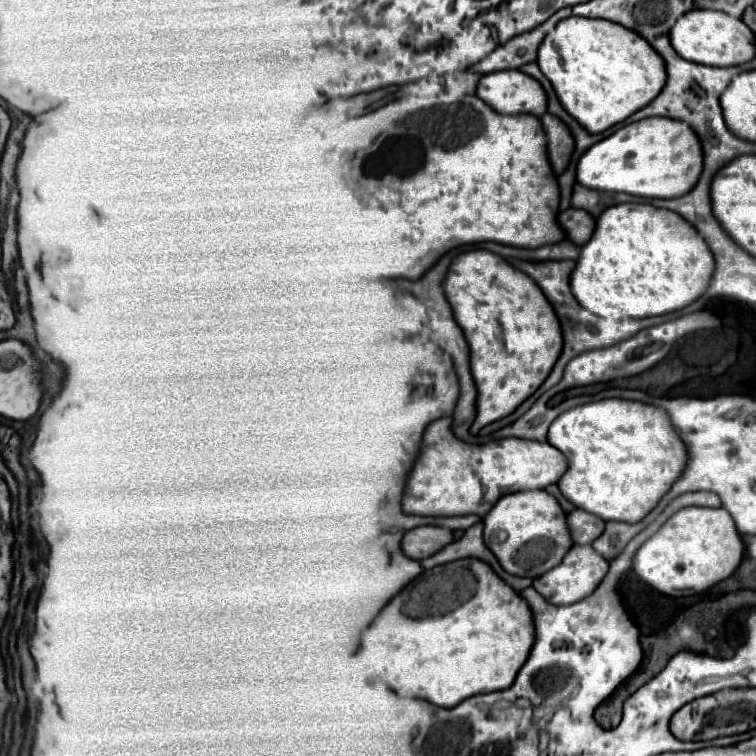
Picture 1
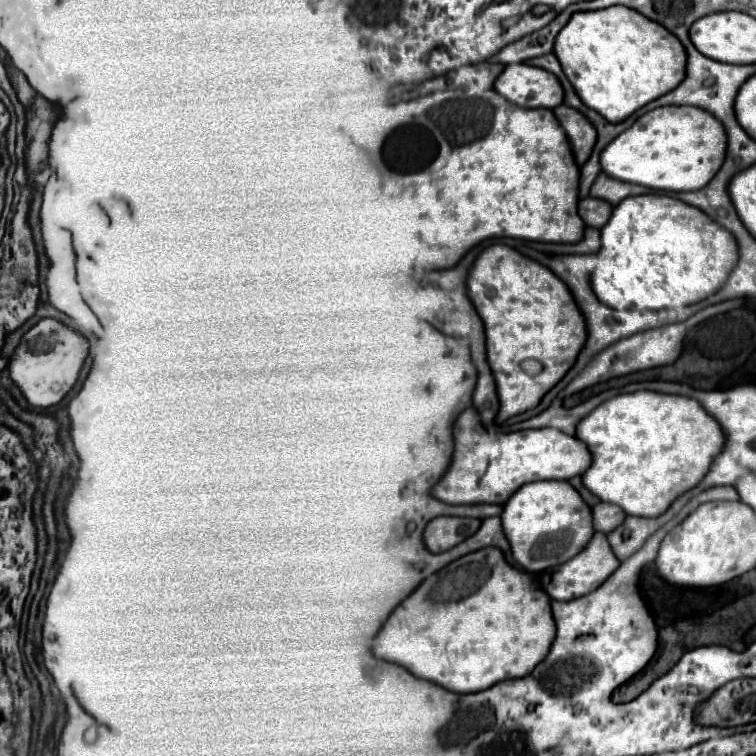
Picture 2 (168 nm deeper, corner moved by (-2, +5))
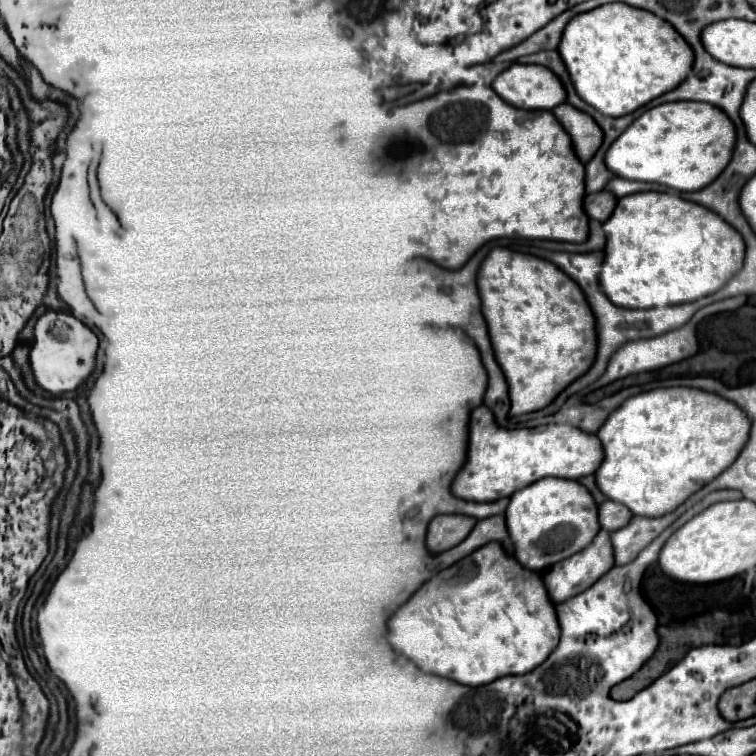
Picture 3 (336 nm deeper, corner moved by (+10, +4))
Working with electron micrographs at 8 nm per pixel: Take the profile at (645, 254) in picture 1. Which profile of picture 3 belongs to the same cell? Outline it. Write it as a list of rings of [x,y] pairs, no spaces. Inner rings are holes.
[[[658,191],[634,193],[618,199],[616,211],[604,223],[604,231],[608,235],[608,243],[606,259],[600,267],[600,287],[614,305],[628,309],[678,305],[712,295],[742,269],[746,253],[742,235],[718,213],[712,213],[698,203]]]

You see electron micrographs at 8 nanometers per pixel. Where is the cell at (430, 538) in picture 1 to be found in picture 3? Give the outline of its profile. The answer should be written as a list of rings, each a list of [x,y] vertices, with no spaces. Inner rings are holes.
[[[438,515],[428,525],[426,545],[432,553],[440,553],[456,547],[468,537],[468,531],[476,525],[476,517],[468,515]]]

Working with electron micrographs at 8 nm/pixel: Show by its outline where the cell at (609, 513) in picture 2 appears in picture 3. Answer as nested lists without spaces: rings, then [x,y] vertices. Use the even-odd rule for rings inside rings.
[[[604,501],[600,505],[600,525],[606,531],[618,531],[632,519],[632,511],[616,501]]]

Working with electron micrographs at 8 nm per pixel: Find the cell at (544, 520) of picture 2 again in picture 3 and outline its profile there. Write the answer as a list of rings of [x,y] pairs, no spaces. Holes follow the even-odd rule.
[[[544,477],[514,493],[506,509],[506,519],[516,559],[536,571],[582,551],[600,531],[598,505],[592,493],[578,481],[560,477]]]

